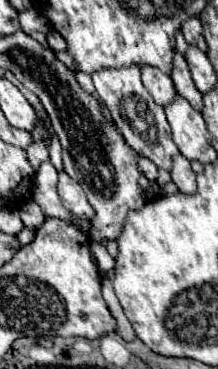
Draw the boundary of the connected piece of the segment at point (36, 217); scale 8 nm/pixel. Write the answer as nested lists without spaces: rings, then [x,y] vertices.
[[[34,201],[26,203],[26,205],[20,209],[20,217],[22,217],[22,223],[24,223],[28,229],[34,229],[34,227],[38,227],[38,225],[44,221],[44,213],[40,211],[40,207],[38,207]]]

